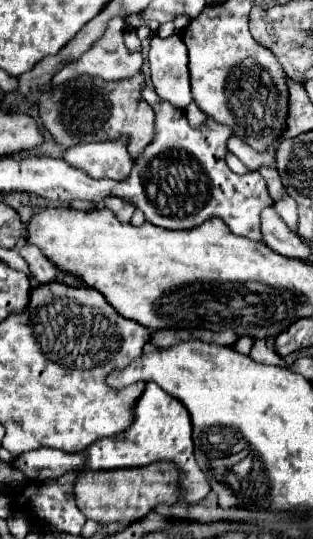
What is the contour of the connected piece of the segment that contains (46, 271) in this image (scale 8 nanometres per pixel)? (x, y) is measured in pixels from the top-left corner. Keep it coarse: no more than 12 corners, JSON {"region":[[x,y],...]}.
{"region":[[20,242],[20,254],[40,284],[54,282],[58,270],[36,246]]}

